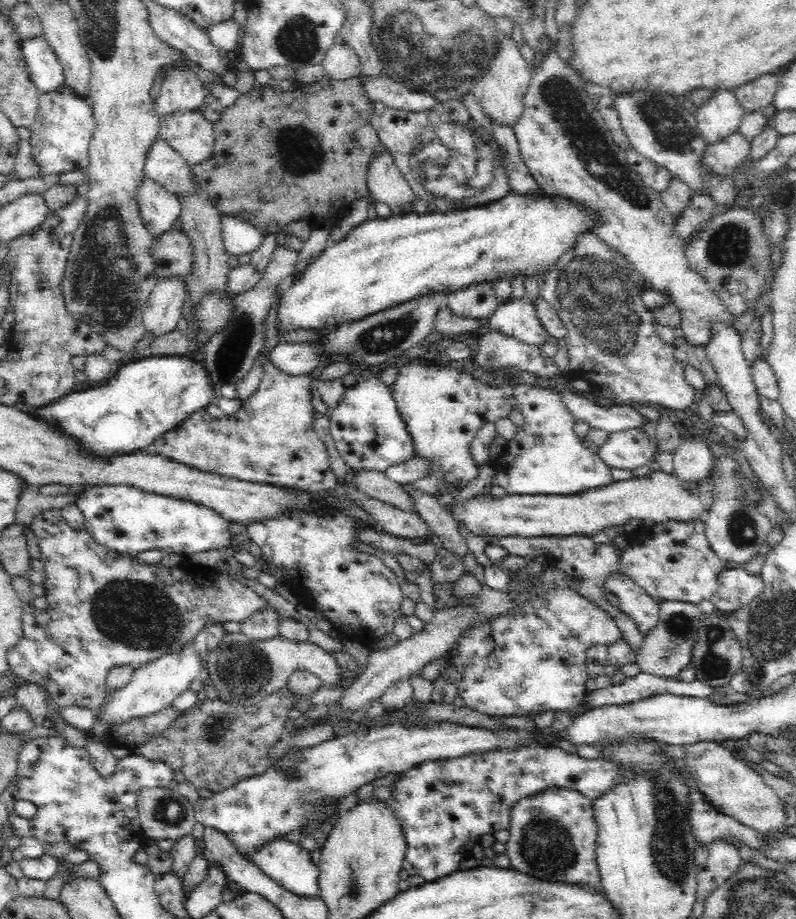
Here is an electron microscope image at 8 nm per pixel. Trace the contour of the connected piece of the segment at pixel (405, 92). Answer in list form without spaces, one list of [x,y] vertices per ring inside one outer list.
[[[388,76],[362,78],[362,85],[372,101],[382,101],[386,105],[406,113],[432,113],[439,100],[423,90],[410,90],[402,83],[394,82]]]

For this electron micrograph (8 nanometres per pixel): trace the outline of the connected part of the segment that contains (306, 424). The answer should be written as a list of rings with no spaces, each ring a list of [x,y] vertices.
[[[265,356],[262,368],[256,392],[242,401],[242,406],[236,414],[214,419],[209,416],[206,409],[197,410],[189,414],[178,426],[157,438],[152,444],[154,454],[202,473],[216,474],[243,482],[299,489],[308,494],[334,488],[338,480],[328,467],[326,447],[314,430],[314,416],[317,411],[312,405],[314,396],[312,384],[317,373],[290,376],[276,367],[268,356]]]

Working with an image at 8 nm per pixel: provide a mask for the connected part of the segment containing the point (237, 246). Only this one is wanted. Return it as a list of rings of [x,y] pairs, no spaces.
[[[221,214],[221,235],[228,255],[251,254],[265,236],[250,223],[232,215]]]

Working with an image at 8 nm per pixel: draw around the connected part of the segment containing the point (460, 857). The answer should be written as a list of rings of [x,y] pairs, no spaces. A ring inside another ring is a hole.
[[[530,743],[514,750],[484,750],[456,758],[430,759],[405,770],[390,784],[391,799],[385,801],[387,809],[399,822],[407,849],[402,863],[409,876],[422,876],[425,882],[434,882],[458,872],[460,864],[472,856],[472,847],[480,845],[480,836],[509,830],[514,805],[524,798],[533,797],[547,789],[568,789],[595,799],[608,790],[617,777],[617,769],[604,759],[586,759],[568,754],[557,745]]]

